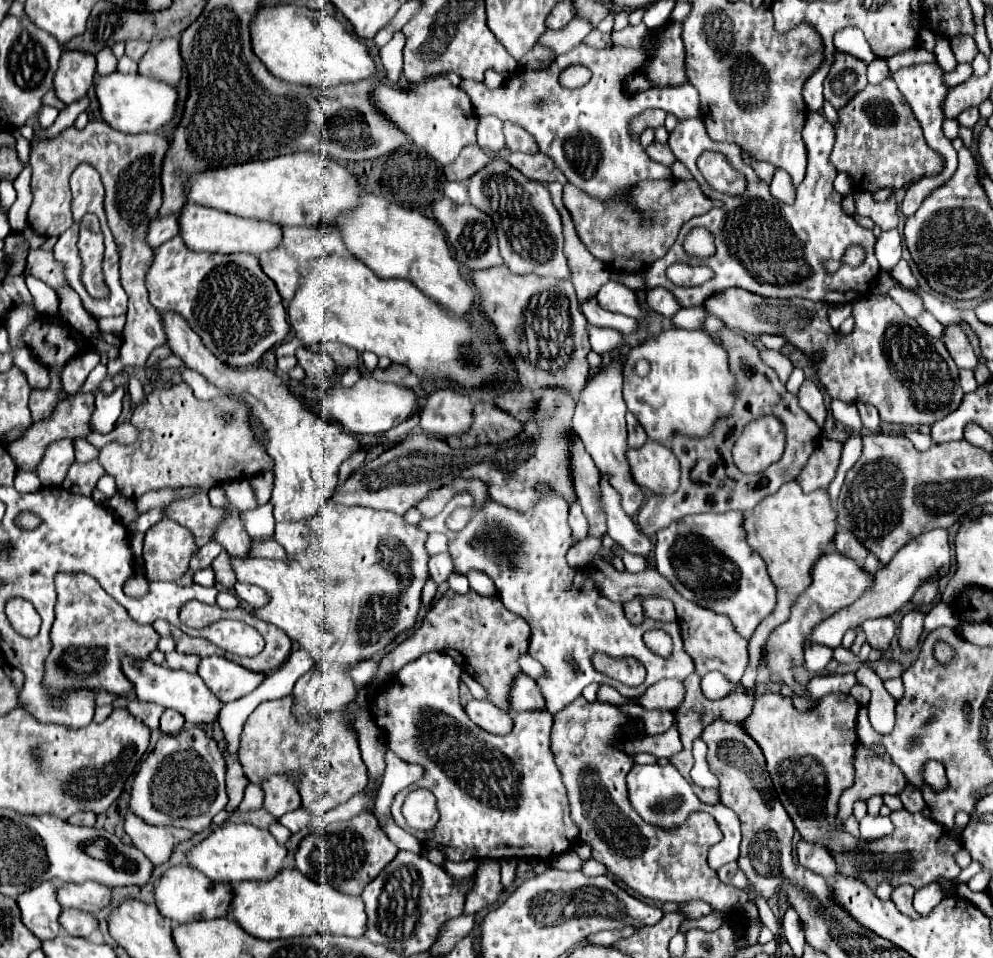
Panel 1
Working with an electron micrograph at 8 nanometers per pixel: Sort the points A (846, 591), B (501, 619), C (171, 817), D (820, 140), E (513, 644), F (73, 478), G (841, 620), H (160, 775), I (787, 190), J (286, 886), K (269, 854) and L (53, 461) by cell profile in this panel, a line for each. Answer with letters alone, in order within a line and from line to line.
A
B E
C H
D
F
G
I
J
K
L

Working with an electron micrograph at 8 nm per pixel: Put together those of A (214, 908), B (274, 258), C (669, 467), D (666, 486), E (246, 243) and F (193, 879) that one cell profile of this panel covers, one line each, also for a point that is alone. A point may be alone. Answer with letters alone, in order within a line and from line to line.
A F
B
C D
E

